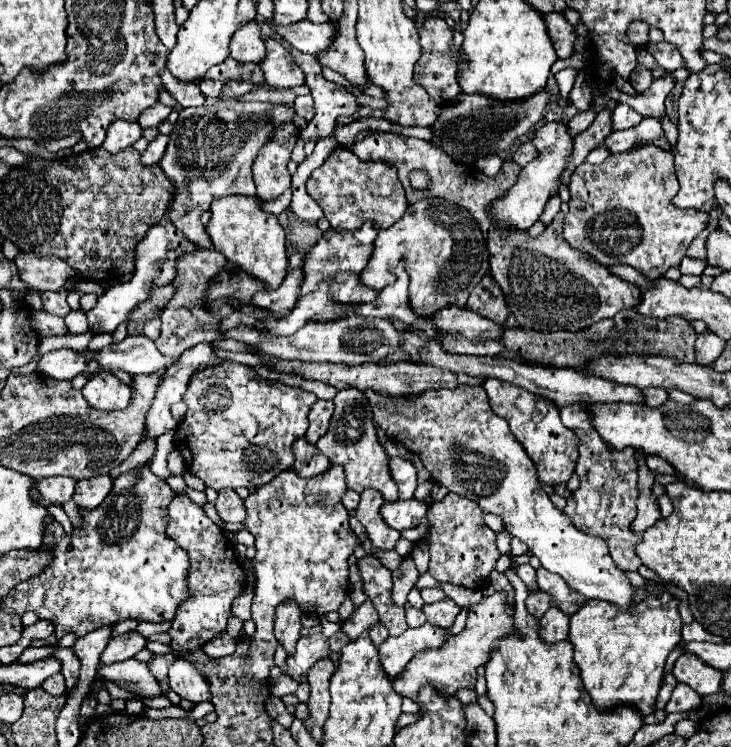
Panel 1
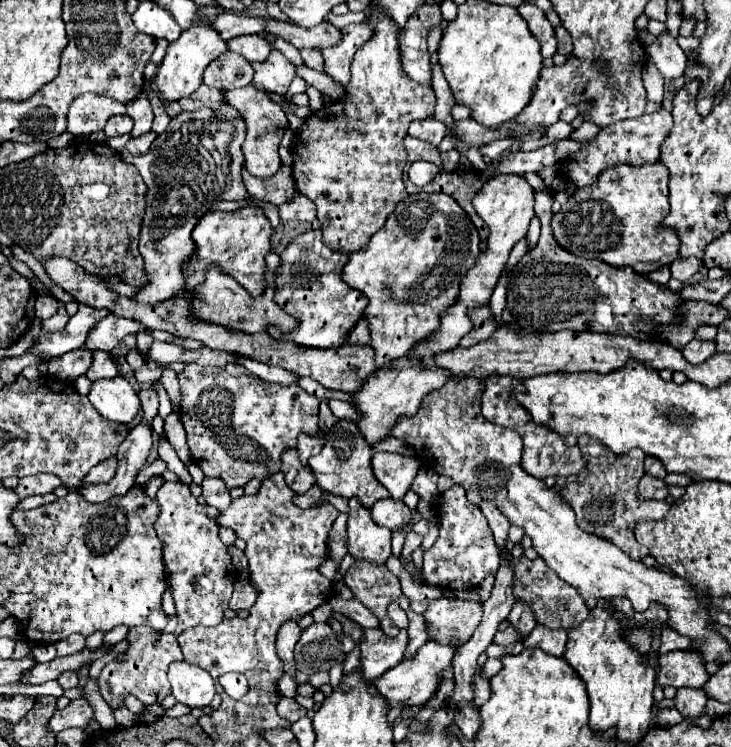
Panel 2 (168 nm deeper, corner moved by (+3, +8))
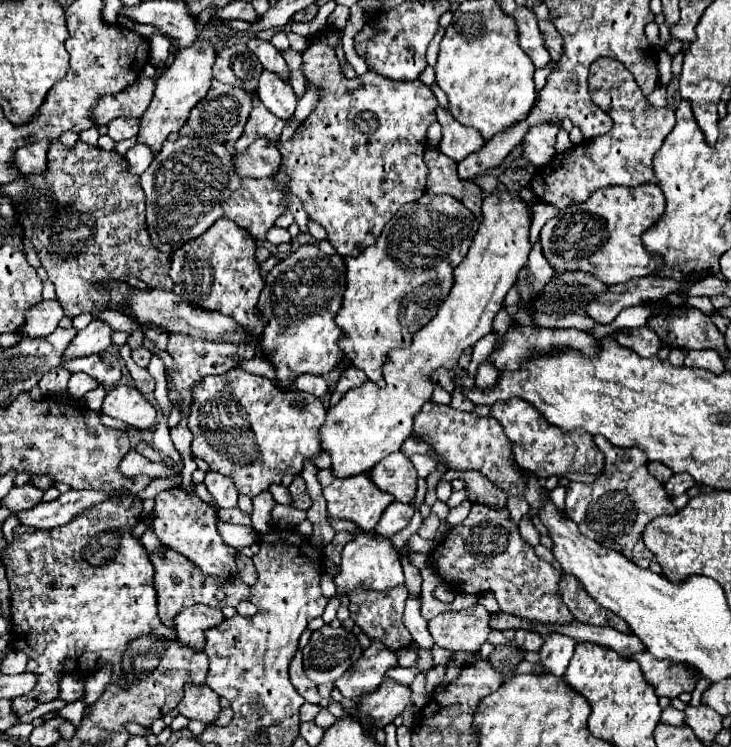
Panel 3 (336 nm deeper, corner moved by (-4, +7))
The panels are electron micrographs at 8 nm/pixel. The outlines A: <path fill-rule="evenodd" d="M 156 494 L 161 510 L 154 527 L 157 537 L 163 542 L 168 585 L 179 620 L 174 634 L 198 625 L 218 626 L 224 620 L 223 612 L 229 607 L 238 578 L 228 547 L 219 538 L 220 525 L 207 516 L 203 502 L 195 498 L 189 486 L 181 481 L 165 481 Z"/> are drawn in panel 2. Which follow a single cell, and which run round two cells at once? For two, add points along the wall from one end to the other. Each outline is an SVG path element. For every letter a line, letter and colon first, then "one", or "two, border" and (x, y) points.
A: one

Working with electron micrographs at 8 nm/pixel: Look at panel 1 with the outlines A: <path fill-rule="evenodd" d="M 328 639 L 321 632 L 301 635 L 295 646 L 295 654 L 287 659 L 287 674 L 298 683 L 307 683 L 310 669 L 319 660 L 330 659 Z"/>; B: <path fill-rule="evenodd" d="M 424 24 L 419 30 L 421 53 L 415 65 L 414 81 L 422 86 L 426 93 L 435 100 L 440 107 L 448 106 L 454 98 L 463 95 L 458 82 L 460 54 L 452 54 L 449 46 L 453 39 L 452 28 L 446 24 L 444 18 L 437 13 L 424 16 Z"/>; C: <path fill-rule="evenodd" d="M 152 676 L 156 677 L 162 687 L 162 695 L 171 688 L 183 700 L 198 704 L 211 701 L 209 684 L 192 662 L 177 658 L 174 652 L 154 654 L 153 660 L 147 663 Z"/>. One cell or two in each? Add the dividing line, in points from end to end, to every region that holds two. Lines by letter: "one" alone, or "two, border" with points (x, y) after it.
A: one
B: one
C: two, border (177, 658), (169, 666), (167, 672), (168, 685), (170, 687)

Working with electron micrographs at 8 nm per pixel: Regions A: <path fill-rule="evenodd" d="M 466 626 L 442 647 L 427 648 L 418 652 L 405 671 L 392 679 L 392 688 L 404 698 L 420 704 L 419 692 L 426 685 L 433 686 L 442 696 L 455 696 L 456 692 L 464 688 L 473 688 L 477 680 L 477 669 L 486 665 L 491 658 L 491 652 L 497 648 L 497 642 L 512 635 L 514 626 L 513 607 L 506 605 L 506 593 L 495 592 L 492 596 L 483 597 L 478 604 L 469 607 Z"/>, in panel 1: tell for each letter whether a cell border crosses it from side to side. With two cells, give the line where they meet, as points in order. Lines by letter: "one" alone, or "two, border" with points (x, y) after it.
A: one

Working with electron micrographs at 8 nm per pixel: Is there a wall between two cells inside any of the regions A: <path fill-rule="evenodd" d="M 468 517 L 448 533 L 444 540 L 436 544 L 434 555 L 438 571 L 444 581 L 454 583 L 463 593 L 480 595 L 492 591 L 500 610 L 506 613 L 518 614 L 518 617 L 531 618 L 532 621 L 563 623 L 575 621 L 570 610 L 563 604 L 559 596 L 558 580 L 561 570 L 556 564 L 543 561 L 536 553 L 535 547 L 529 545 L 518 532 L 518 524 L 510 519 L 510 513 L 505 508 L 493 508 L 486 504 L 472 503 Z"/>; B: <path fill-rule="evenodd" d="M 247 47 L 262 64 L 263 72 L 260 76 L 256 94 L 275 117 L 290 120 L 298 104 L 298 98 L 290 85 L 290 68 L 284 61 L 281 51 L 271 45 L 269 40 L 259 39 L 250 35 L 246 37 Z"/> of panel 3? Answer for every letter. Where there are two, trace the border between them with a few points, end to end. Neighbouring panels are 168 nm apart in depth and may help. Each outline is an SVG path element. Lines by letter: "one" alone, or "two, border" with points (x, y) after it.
A: one
B: two, border (263, 70), (273, 72), (289, 84)

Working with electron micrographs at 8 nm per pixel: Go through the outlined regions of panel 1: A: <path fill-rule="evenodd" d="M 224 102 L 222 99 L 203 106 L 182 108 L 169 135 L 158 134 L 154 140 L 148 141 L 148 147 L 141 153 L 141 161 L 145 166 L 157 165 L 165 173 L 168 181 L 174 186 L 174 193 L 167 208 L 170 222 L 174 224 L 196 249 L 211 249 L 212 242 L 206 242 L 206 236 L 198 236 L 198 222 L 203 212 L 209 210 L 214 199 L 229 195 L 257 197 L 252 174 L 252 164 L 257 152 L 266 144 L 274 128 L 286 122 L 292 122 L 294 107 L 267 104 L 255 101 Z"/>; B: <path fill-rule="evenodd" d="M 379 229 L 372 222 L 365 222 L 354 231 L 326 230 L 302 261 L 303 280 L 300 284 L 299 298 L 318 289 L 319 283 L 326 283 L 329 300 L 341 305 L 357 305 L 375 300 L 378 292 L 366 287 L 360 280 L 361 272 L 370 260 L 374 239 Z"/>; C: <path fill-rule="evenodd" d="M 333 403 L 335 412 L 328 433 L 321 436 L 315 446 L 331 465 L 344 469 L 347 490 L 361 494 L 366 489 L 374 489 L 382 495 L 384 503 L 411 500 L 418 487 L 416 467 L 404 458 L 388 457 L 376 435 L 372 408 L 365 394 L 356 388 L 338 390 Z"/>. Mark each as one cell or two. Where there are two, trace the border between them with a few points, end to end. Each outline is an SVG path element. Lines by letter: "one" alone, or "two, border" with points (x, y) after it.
A: two, border (169, 135), (164, 153), (157, 161), (157, 164)
B: one
C: two, border (389, 458), (387, 464), (389, 475), (395, 483), (399, 498)

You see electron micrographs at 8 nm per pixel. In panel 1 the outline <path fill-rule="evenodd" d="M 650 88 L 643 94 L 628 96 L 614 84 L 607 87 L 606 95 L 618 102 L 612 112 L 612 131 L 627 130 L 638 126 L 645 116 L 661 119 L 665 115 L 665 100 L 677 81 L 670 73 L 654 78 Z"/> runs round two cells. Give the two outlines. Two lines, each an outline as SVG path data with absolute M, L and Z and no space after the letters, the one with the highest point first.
M670 73L664 74L661 78L654 78L650 88L643 94L628 96L623 93L614 84L607 87L606 95L618 103L626 103L642 117L654 116L655 119L661 119L665 115L665 100L673 90L677 81L674 80Z
M618 103L612 112L612 131L627 130L638 126L642 119L642 115L634 111L634 108L626 103Z

